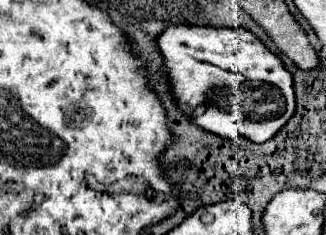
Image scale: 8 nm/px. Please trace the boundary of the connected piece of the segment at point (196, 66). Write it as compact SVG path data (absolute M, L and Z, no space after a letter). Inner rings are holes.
M171 26L157 38L157 44L165 56L165 70L169 72L171 88L181 110L203 130L209 130L221 138L231 138L231 132L237 130L241 136L259 144L273 138L293 116L297 104L291 72L283 66L281 58L265 48L265 44L249 30Z

